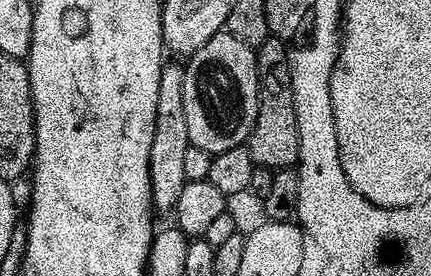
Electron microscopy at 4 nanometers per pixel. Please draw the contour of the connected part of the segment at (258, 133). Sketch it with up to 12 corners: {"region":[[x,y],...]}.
{"region":[[285,40],[255,48],[260,104],[246,146],[258,167],[299,164]]}

